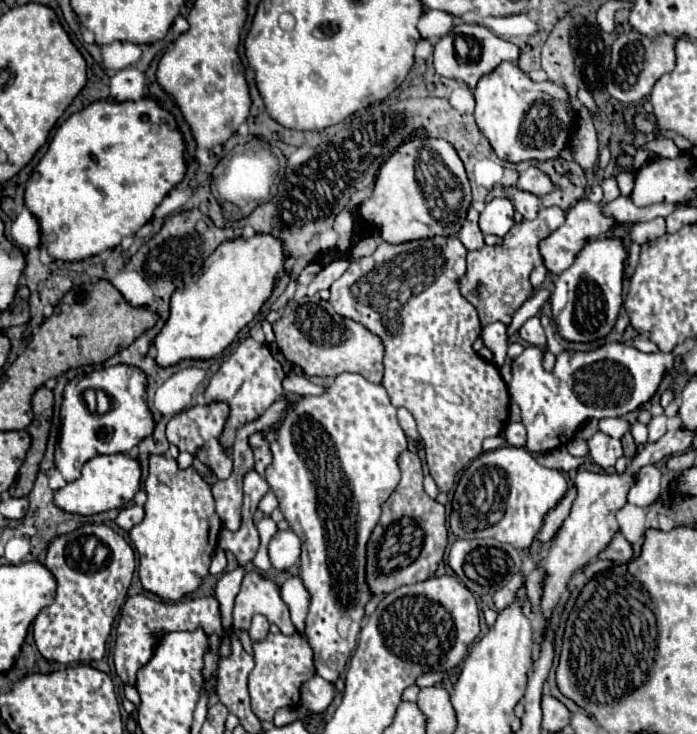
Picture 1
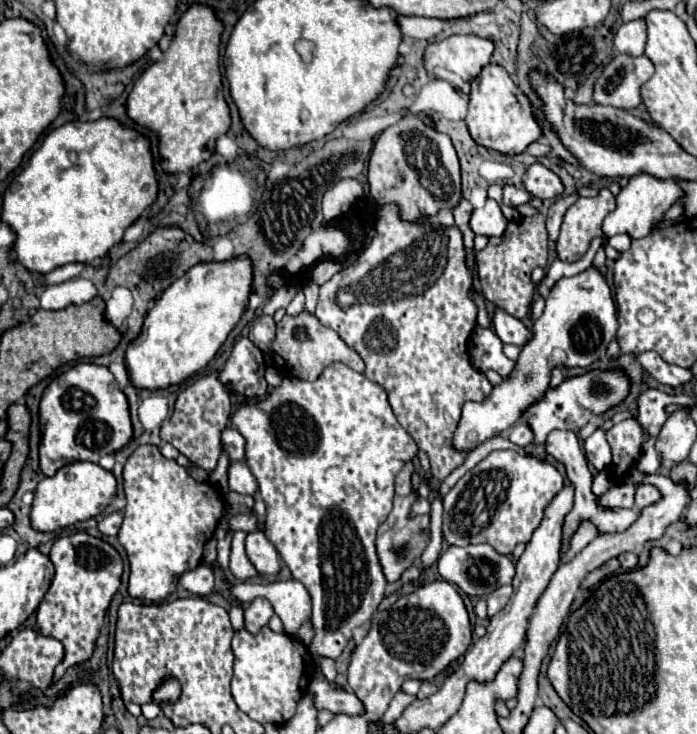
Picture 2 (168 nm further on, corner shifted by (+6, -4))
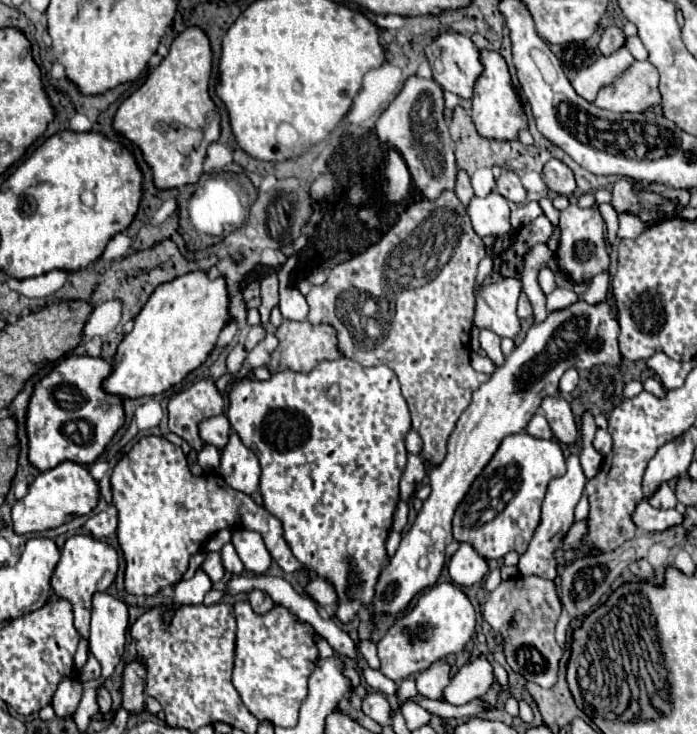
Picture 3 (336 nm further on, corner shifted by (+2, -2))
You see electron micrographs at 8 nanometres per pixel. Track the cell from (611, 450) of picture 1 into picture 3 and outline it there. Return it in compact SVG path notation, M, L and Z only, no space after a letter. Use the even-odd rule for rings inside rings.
M597 429L597 435L595 435L595 439L593 439L593 445L595 445L595 449L597 449L601 455L607 455L607 453L611 451L611 447L613 447L613 439L611 439L609 431Z

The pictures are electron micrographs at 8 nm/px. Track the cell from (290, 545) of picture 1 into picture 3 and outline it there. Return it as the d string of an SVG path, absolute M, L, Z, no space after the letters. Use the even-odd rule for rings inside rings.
M237 529L231 533L231 543L249 573L261 575L271 565L271 555L259 533L249 529Z

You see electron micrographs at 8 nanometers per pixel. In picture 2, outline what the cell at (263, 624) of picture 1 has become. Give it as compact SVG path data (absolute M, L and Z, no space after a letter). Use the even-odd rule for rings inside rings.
M263 597L253 599L253 603L245 609L245 629L255 635L257 631L261 631L261 627L267 625L271 615L273 615L273 607L267 599Z

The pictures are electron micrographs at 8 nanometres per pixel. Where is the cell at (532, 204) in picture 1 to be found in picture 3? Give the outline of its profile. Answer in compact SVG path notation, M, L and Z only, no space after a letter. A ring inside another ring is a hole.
M503 169L503 173L497 177L497 191L513 203L523 203L525 201L525 189L521 185L521 179L517 173Z

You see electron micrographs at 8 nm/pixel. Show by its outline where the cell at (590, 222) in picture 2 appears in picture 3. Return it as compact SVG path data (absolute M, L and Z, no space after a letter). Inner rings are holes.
M569 205L567 209L561 211L559 229L561 229L561 239L555 251L555 259L561 273L569 275L569 279L573 279L575 283L581 283L581 281L589 283L595 275L609 269L611 259L609 259L607 241L605 241L605 221L599 209L581 209L577 205Z

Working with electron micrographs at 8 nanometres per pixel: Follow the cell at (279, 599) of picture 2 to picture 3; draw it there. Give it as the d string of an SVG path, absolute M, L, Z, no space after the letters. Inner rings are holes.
M325 577L313 579L307 585L307 593L321 607L331 607L337 603L337 593L333 593L333 585L329 585L329 581L325 581Z

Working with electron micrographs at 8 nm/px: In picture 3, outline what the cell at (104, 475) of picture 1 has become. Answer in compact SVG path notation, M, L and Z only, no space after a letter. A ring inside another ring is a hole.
M65 461L45 473L39 473L35 481L29 485L27 495L15 501L11 509L13 531L17 535L23 535L23 533L35 533L59 527L71 521L75 515L91 513L97 501L99 501L99 487L95 479L89 475L89 471L79 463Z

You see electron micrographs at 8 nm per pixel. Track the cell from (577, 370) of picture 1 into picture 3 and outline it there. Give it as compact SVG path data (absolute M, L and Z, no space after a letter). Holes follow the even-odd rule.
M481 331L479 333L479 345L481 345L481 349L489 355L489 359L499 367L499 365L503 365L505 363L505 357L503 357L503 353L501 353L501 339L493 333L493 331Z

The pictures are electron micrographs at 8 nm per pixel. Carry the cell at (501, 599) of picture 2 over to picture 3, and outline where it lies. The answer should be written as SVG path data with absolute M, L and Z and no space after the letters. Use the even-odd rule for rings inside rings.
M515 575L491 591L487 603L483 605L483 619L501 635L503 653L509 667L525 677L525 681L537 683L541 687L553 687L557 683L561 647L555 641L555 625L561 615L561 601L555 587L553 597L553 581L531 575Z

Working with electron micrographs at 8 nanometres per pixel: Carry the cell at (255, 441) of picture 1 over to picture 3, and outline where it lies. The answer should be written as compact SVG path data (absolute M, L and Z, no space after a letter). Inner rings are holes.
M217 415L217 417L209 417L205 421L201 421L199 425L199 437L215 447L225 447L227 439L229 439L229 419L225 415Z

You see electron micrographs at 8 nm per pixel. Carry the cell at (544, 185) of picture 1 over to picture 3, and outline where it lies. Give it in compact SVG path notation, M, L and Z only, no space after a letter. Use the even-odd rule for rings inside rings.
M559 159L547 161L547 165L543 167L543 179L545 179L545 183L551 191L555 191L559 195L565 195L565 197L575 193L575 189L577 189L571 169Z

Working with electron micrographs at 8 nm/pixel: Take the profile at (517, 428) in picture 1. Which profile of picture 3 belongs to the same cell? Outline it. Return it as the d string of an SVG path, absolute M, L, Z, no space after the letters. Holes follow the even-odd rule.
M533 417L525 431L535 435L535 437L541 437L541 439L553 439L553 431L551 431L551 427L549 427L545 417Z

